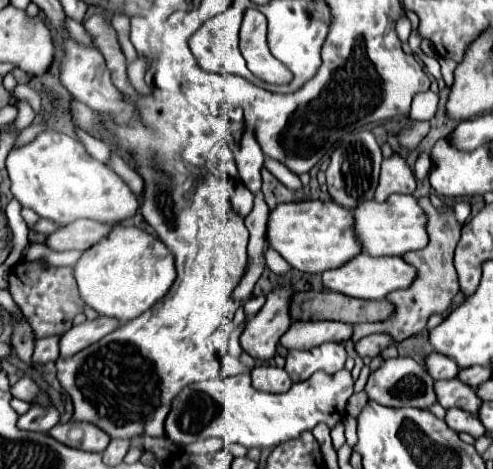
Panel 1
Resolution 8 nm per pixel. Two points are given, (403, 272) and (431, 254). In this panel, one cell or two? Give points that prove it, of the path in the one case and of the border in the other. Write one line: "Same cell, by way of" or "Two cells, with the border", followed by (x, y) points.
Two cells, with the border (387, 299), (387, 296), (394, 291), (409, 288), (416, 278), (415, 266), (409, 264), (403, 257)

